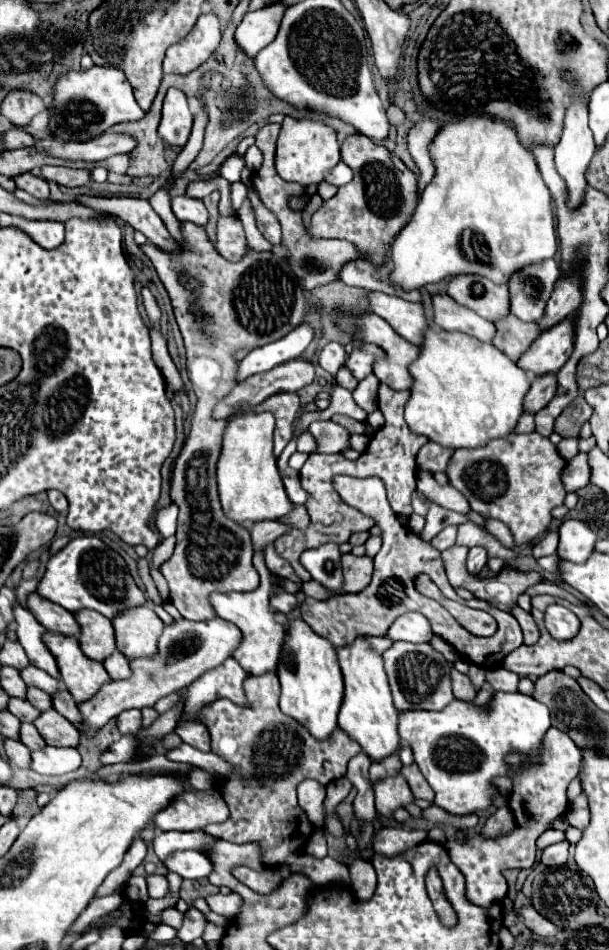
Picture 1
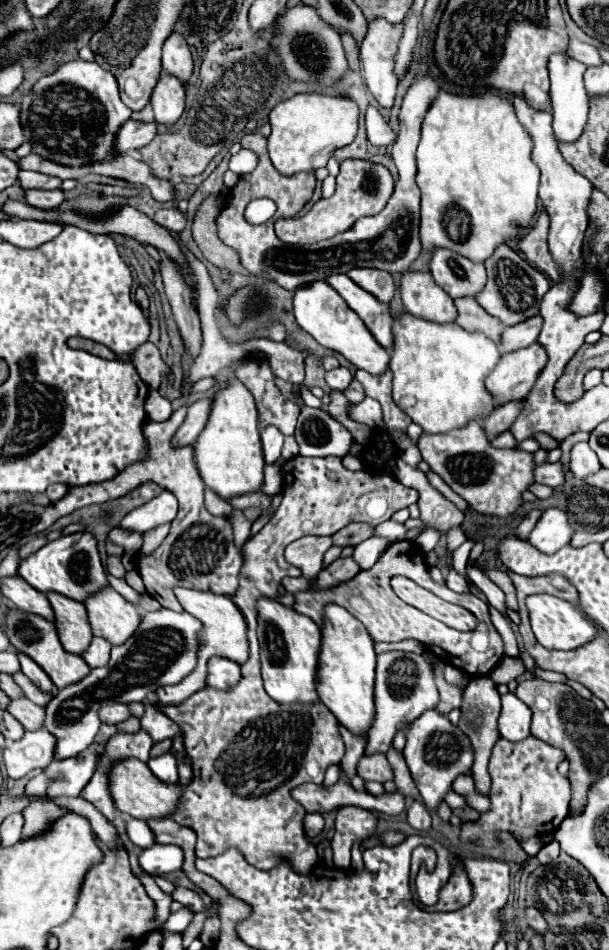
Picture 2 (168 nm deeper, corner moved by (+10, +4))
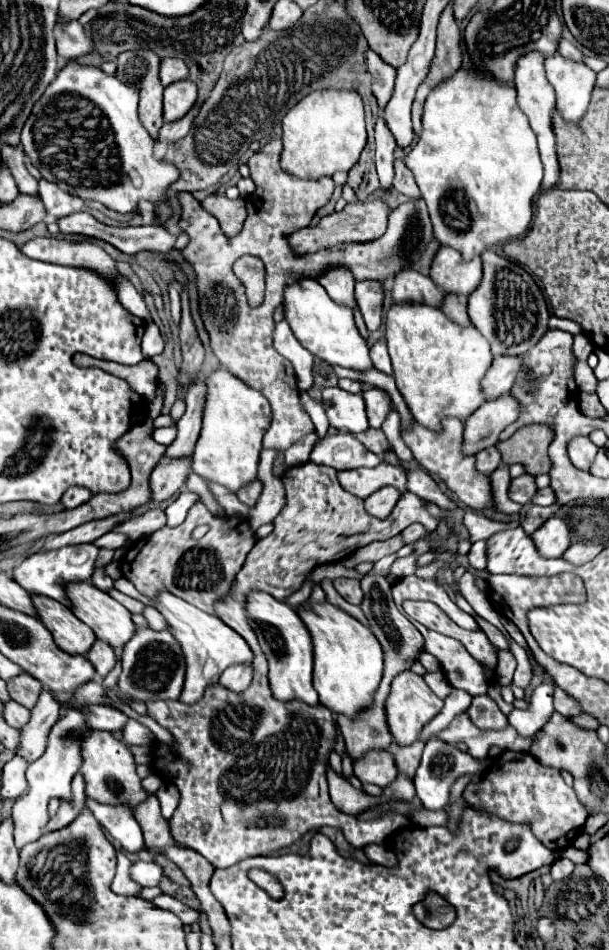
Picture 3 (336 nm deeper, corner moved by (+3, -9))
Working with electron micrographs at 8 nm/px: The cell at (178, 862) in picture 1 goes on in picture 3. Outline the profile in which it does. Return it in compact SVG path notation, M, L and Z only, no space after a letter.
M139 860L131 866L129 870L131 880L135 880L139 886L159 886L161 878L163 878L163 870L161 866L157 866L155 862L145 862Z

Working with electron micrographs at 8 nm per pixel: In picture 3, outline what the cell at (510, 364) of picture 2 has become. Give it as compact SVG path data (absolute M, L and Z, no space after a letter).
M505 394L493 402L481 404L467 420L463 434L463 454L473 456L499 442L499 434L519 416L513 396Z

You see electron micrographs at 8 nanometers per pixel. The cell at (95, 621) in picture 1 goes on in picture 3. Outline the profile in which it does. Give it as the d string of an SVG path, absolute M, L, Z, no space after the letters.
M37 594L31 596L33 606L37 610L37 618L45 624L45 628L53 634L55 644L69 654L87 654L89 648L95 642L95 632L83 624L75 614L61 606L59 602L53 602L51 598L41 598Z

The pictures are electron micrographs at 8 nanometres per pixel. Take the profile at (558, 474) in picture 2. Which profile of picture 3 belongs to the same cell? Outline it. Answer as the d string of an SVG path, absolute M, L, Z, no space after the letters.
M543 488L543 490L535 492L535 496L531 498L531 502L537 504L537 506L551 506L555 502L555 494L553 494L551 488Z

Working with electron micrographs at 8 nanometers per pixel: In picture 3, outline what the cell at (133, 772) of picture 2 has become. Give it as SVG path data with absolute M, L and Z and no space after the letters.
M91 728L81 740L81 758L83 764L79 774L85 780L85 794L89 798L97 798L97 802L105 804L129 802L129 806L137 806L147 798L147 792L141 788L141 778L135 772L135 760L129 746L117 740L111 732Z

